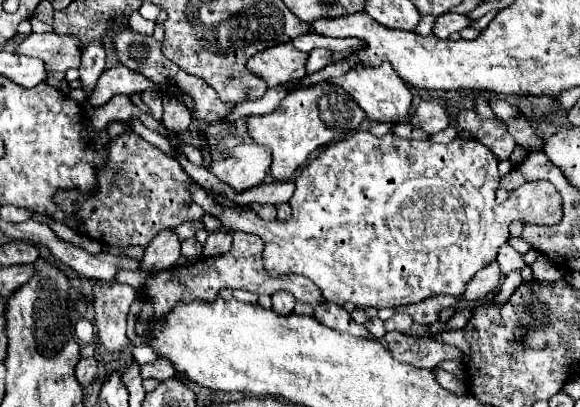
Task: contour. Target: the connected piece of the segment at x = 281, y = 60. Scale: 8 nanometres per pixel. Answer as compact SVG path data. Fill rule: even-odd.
M290 42L278 44L252 56L248 60L248 70L262 76L268 86L278 86L306 76L306 56L306 52L296 50Z

